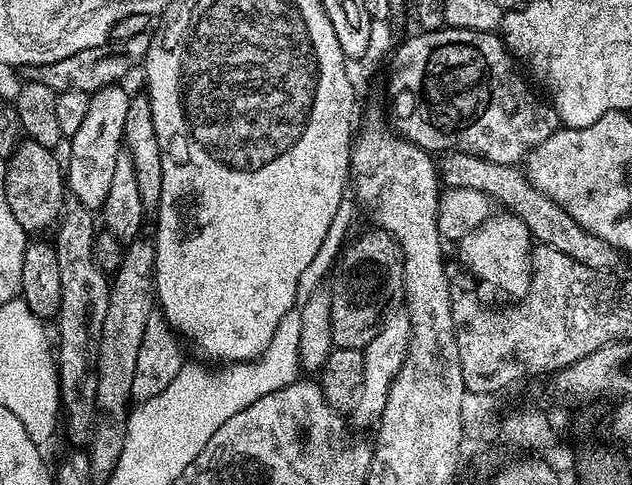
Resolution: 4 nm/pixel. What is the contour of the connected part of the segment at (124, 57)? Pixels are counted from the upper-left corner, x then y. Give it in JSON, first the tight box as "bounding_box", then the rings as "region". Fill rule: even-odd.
{"bounding_box":[24,31,151,94],"region":[[[145,31],[138,36],[132,36],[126,41],[117,43],[115,46],[107,42],[96,48],[86,48],[81,52],[74,52],[71,56],[54,61],[52,64],[29,66],[25,69],[24,74],[26,74],[27,81],[47,85],[58,94],[64,91],[84,91],[91,94],[102,87],[123,81],[122,78],[136,64],[141,65],[145,61],[151,41],[151,35]]]}

